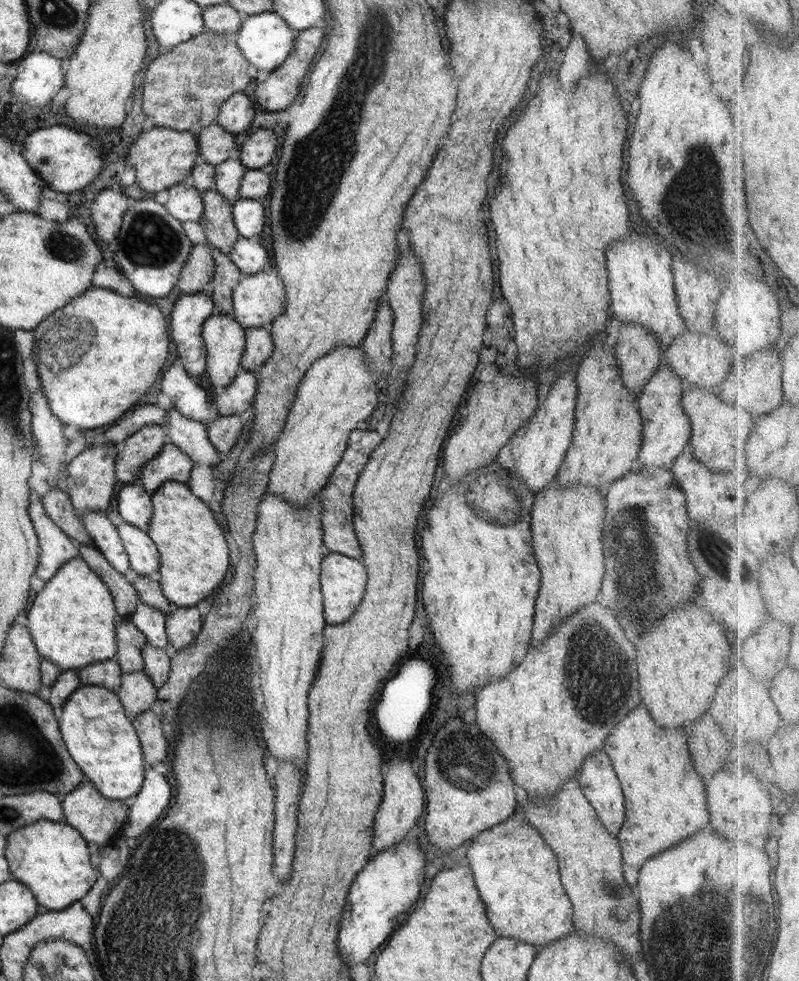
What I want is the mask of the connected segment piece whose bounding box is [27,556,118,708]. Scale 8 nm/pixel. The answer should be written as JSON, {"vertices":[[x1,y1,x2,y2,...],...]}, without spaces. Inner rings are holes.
{"vertices":[[82,556,63,564,43,590,37,592,27,614,28,630,39,654,63,670,50,687,48,702,54,708,64,706,70,694,82,685,77,670,115,657,117,615,108,586]]}

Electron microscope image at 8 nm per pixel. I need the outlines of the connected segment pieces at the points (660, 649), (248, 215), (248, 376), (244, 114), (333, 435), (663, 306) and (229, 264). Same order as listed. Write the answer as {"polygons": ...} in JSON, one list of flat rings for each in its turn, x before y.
{"polygons":[[[686,602,682,608,668,610,660,622,640,636,640,640,642,642,636,644,636,666,640,674,640,688,644,690,644,704,650,708,648,711,654,721,670,729,672,726,684,726,686,722,702,716,716,694,718,682,730,666,730,648,720,622,716,622,710,612,702,612,696,604]],[[242,197,232,204,233,220,239,234,258,239,267,219,265,210,265,205,257,200]],[[240,369,234,380,226,387,226,390,214,397,218,414,238,415,244,413,253,406,254,397,256,397,258,382,253,372]],[[237,92,220,105,215,123,224,128,226,132,237,135,250,128,249,124,254,120,254,114,252,100,249,96,243,92]],[[384,298,370,327,369,334,361,345,338,346,330,354,318,358,306,371,288,415,285,416,280,436,274,442,275,458,272,470,268,473,267,492,280,496,294,506,306,506,306,502,326,486,348,446,350,433,358,428,360,420,368,420,377,408,376,381,382,366,392,359,393,310]],[[628,234,622,241,608,245,606,270,611,299,611,316,622,323,640,323,650,329,659,339,663,354,674,338,681,336,686,328,684,318,678,311,673,284,672,254,646,234]],[[210,245,210,254,214,258,214,274,209,288,212,290,210,297,214,304,213,314,228,315,234,314,232,305,232,294,234,288,240,283,244,274,236,267,224,251]]]}

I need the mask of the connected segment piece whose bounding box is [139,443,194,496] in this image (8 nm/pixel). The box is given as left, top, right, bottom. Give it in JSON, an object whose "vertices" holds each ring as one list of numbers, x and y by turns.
{"vertices":[[169,443,142,468,139,483,152,496,162,484,176,481,186,483,194,468,192,459,175,444]]}

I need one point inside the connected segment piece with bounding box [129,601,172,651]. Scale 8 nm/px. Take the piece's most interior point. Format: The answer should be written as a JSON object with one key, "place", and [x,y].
{"place":[149,620]}

